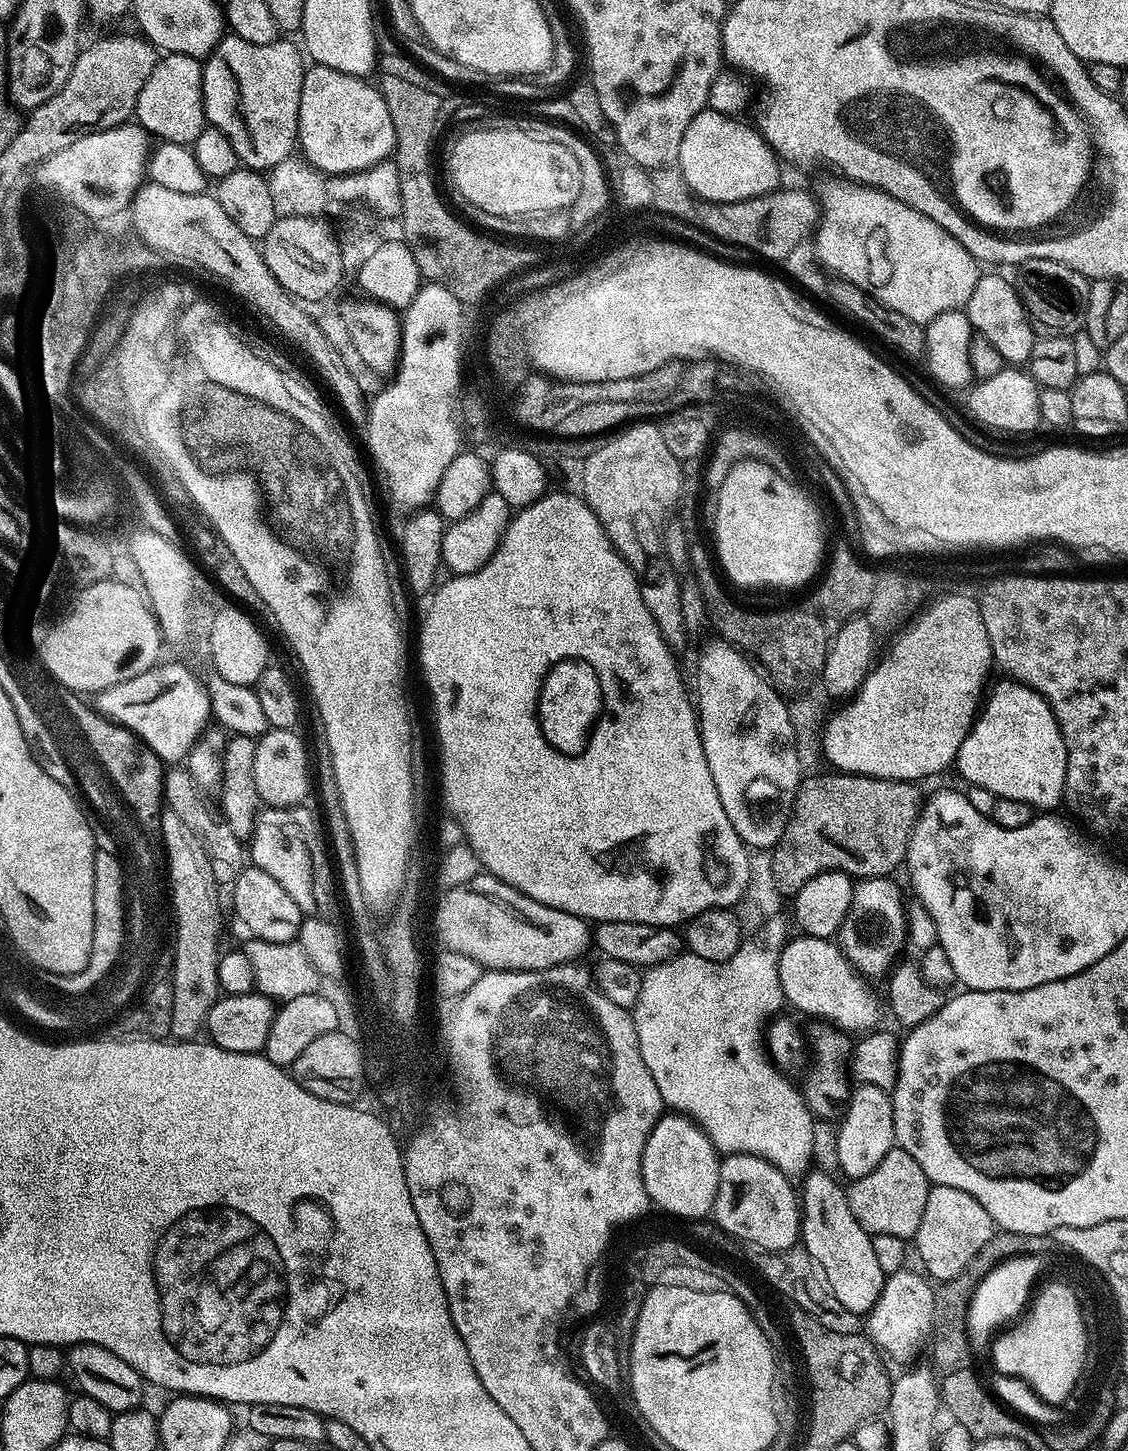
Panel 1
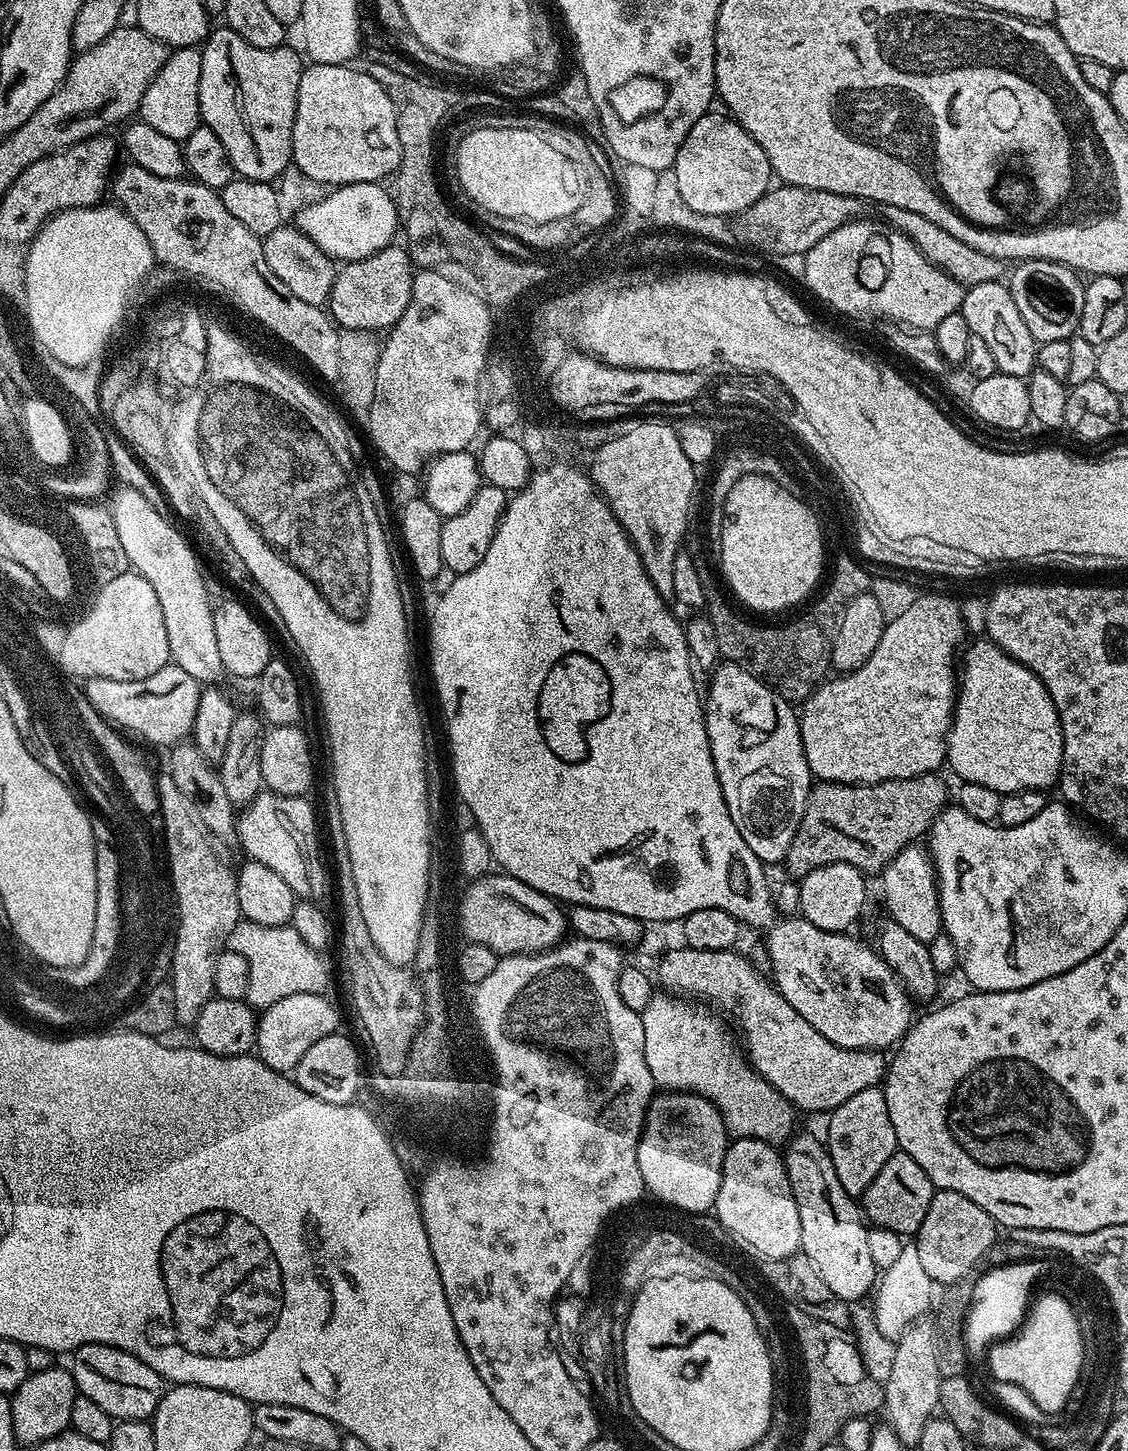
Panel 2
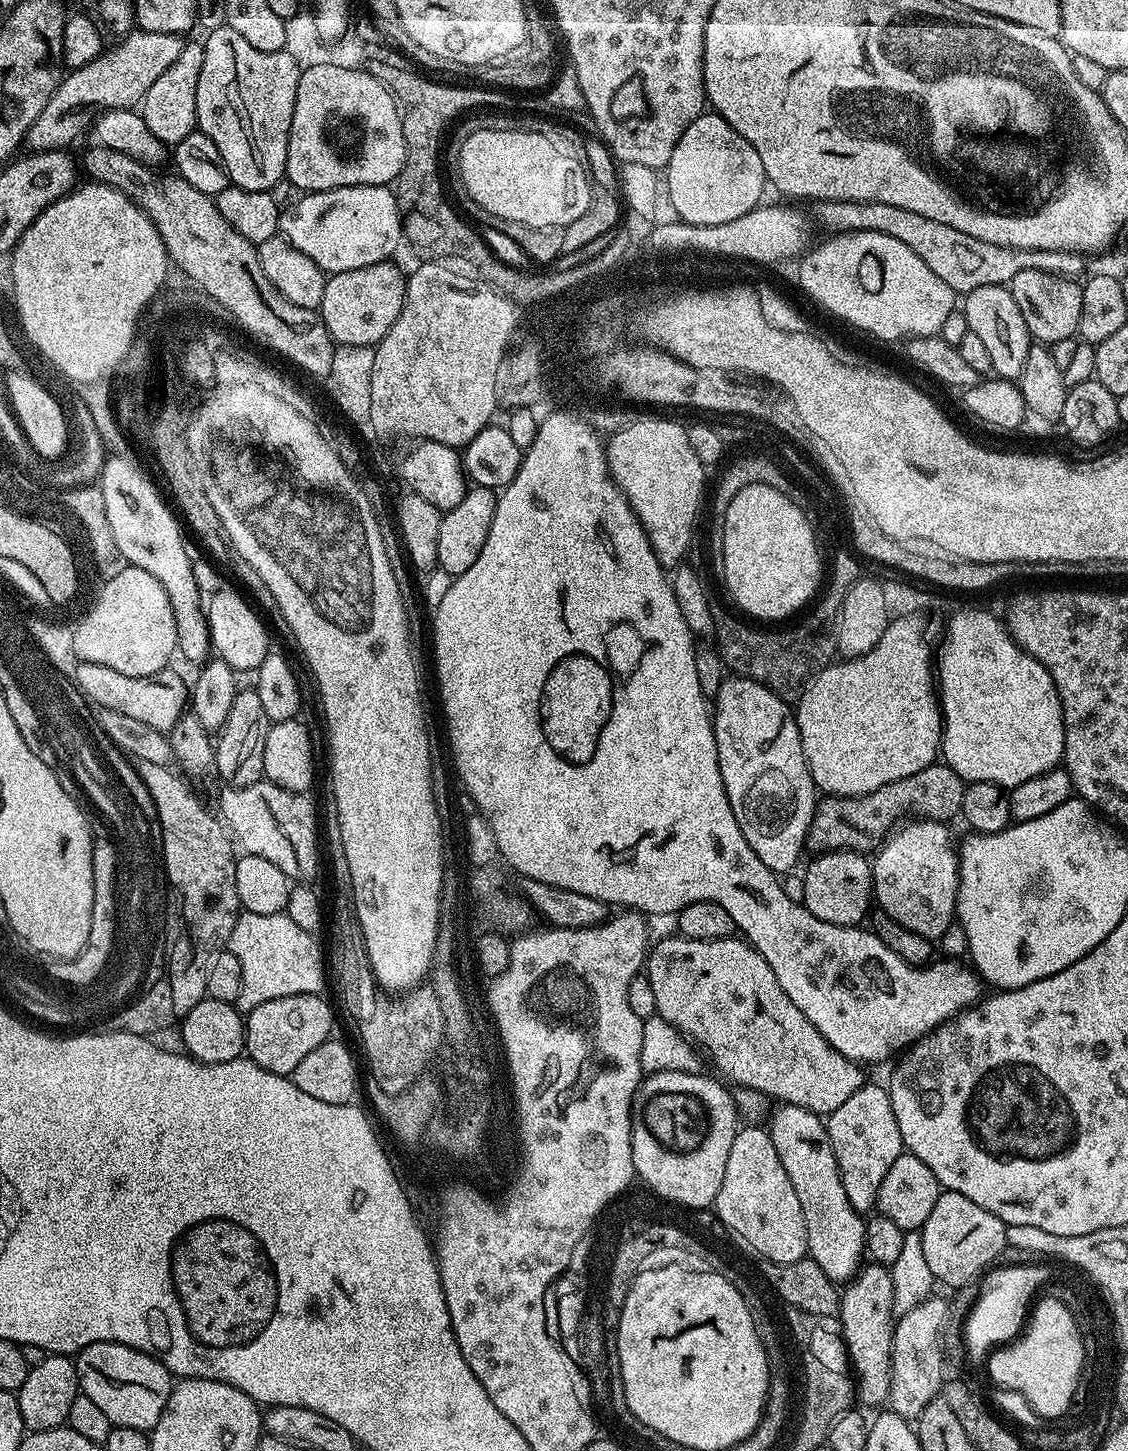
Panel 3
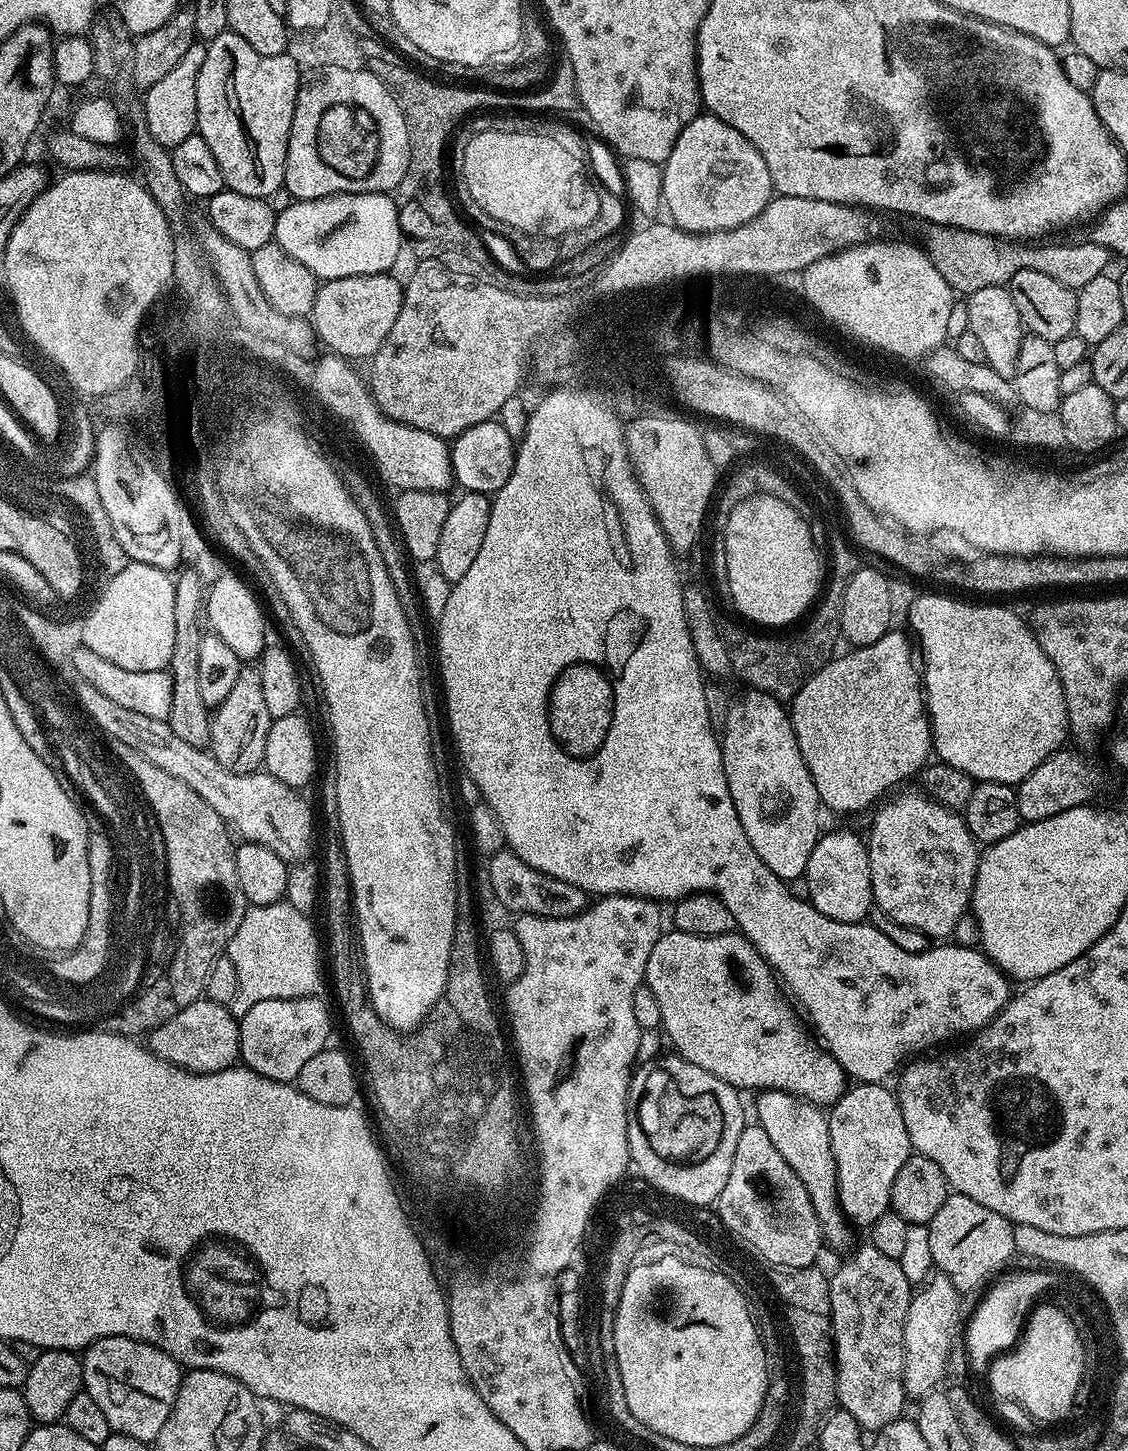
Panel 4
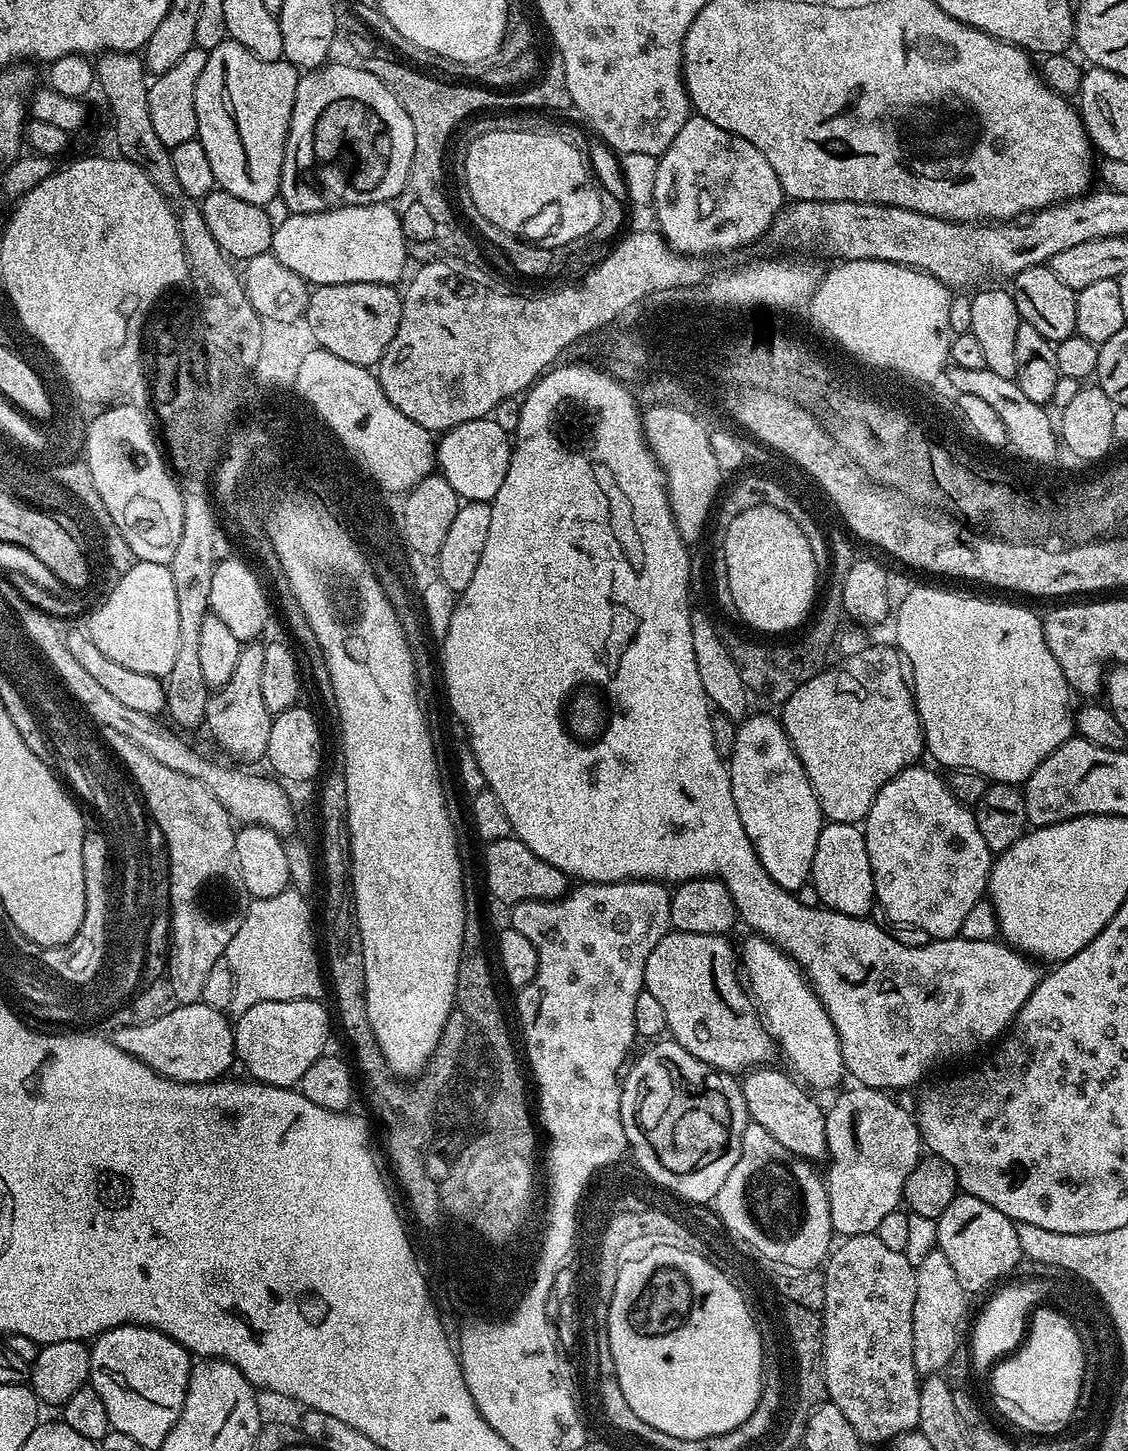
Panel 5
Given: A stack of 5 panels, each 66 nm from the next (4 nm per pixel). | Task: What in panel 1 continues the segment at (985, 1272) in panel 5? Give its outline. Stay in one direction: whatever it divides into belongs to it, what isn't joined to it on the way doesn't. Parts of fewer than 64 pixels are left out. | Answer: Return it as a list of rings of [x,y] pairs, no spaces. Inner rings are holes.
[[[938,1184],[929,1187],[926,1210],[922,1210],[922,1226],[918,1226],[918,1234],[914,1237],[914,1252],[920,1255],[924,1263],[923,1271],[933,1281],[943,1282],[966,1270],[970,1258],[974,1258],[974,1254],[978,1254],[978,1250],[990,1242],[993,1231],[990,1214],[986,1214],[983,1206],[970,1198],[970,1194],[954,1186]]]

